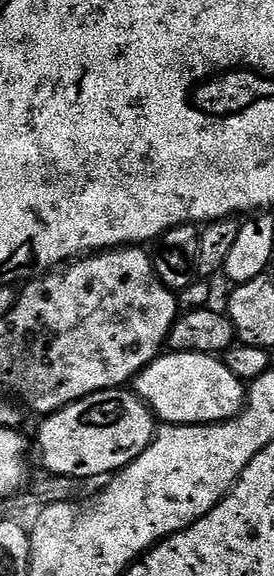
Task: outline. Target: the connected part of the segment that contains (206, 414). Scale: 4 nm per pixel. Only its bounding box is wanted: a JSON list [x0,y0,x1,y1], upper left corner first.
[133,352,245,424]

